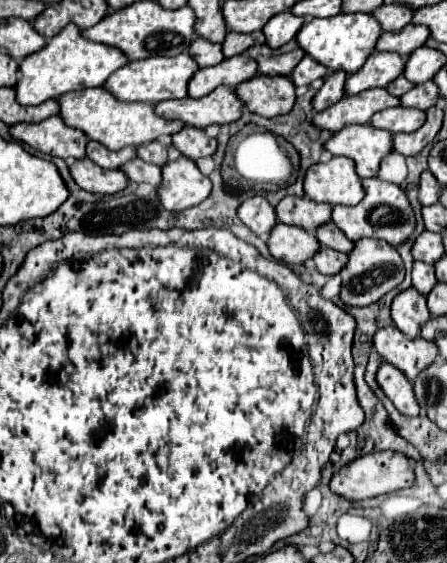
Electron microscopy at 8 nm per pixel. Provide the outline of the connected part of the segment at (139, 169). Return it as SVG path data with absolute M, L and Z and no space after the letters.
M132 158L130 162L126 162L124 166L120 166L120 170L126 174L126 178L130 182L148 182L152 186L158 186L158 182L162 180L162 172L160 172L160 166L154 166L154 164L146 164L142 162L140 158Z

